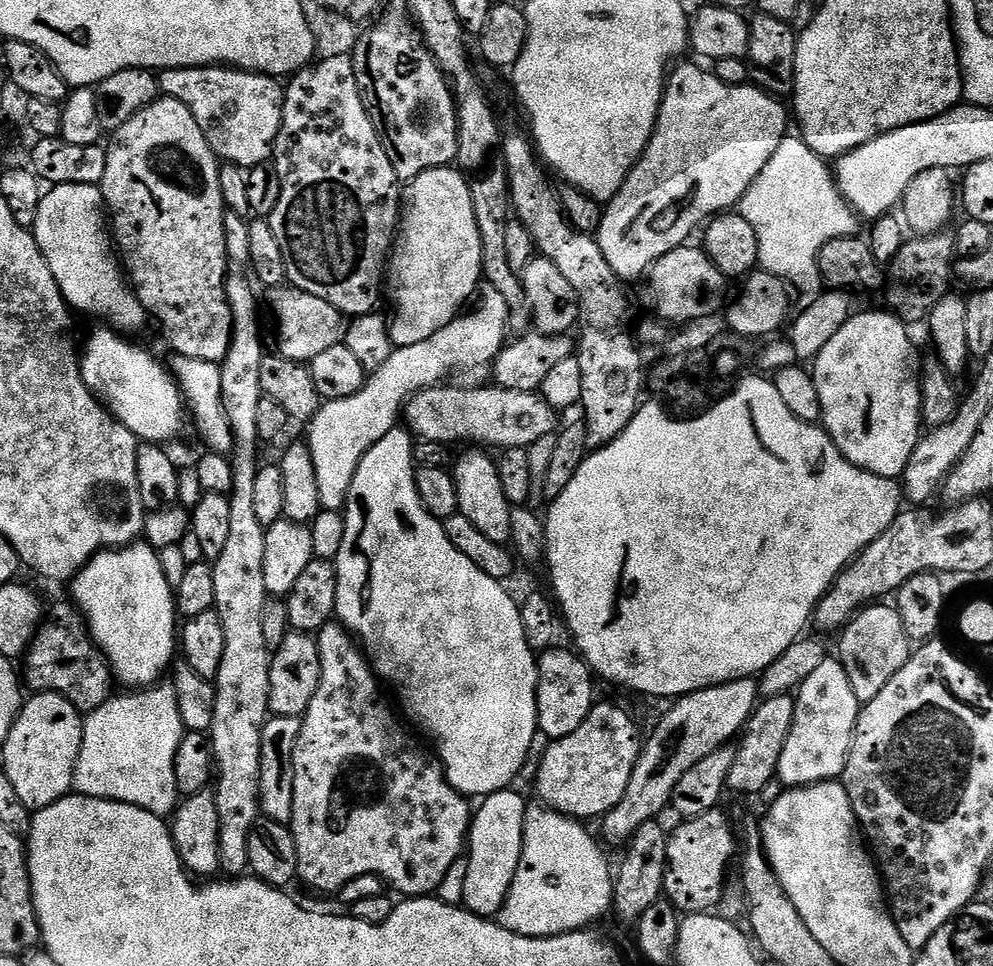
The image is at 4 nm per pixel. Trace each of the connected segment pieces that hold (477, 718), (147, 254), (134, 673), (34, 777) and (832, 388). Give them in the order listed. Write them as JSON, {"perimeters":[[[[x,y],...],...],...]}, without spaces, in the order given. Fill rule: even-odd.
{"perimeters":[[[[397,426],[390,430],[390,434],[386,434],[386,438],[382,438],[378,442],[374,442],[374,446],[371,450],[365,454],[362,458],[362,462],[358,462],[358,470],[354,474],[354,482],[350,482],[350,490],[348,491],[348,502],[346,507],[343,509],[342,515],[344,518],[344,533],[342,534],[342,550],[338,550],[336,559],[334,561],[336,565],[336,573],[338,574],[338,598],[336,599],[336,614],[335,619],[339,623],[343,624],[349,632],[352,633],[353,637],[358,638],[358,643],[365,656],[368,657],[373,672],[376,673],[377,677],[385,685],[389,684],[394,691],[400,695],[400,700],[404,703],[403,715],[413,720],[430,739],[436,743],[436,748],[434,747],[435,755],[438,757],[447,777],[450,782],[450,786],[454,786],[456,790],[462,793],[464,796],[469,798],[485,798],[494,794],[495,792],[502,791],[504,789],[511,789],[513,787],[512,779],[519,774],[524,768],[524,763],[528,760],[528,751],[532,748],[532,739],[538,736],[538,725],[536,723],[536,683],[538,682],[538,670],[536,665],[538,663],[537,653],[533,652],[532,647],[526,642],[526,634],[522,630],[522,618],[520,617],[520,607],[521,605],[515,600],[512,601],[512,596],[510,593],[504,589],[505,585],[501,581],[490,578],[490,574],[482,574],[482,570],[478,570],[478,566],[474,566],[474,562],[470,562],[470,558],[466,558],[466,554],[461,554],[459,550],[454,550],[454,542],[450,542],[450,538],[446,538],[446,530],[444,529],[443,523],[437,520],[436,517],[431,516],[429,512],[424,509],[424,503],[422,498],[418,494],[416,489],[416,469],[418,465],[416,462],[416,450],[414,447],[414,437],[411,432],[408,431],[407,427]]],[[[158,98],[150,106],[146,106],[146,110],[134,114],[134,118],[130,118],[130,122],[126,122],[126,126],[118,129],[111,140],[112,144],[107,145],[106,178],[102,178],[98,187],[101,194],[104,195],[106,212],[110,217],[110,232],[114,237],[119,259],[126,269],[127,279],[135,288],[136,296],[147,310],[149,317],[153,321],[157,320],[168,331],[168,336],[172,339],[172,352],[175,355],[220,364],[228,357],[228,351],[232,346],[232,311],[228,305],[226,290],[224,289],[224,283],[228,281],[230,271],[230,253],[228,251],[230,233],[224,229],[226,209],[222,198],[222,186],[218,186],[218,170],[220,169],[218,157],[206,142],[198,122],[194,122],[194,114],[190,114],[190,110],[181,100],[171,98]]],[[[144,543],[96,553],[70,584],[71,599],[83,612],[92,640],[111,665],[115,681],[132,690],[155,685],[169,671],[178,648],[174,585],[162,570],[159,551]]],[[[42,692],[23,701],[18,718],[2,746],[2,766],[18,798],[29,810],[48,808],[73,791],[72,779],[82,750],[84,716],[66,698]]],[[[883,310],[884,312],[864,312],[861,311],[859,314],[852,315],[851,318],[842,326],[838,334],[831,338],[830,342],[826,344],[821,350],[821,352],[816,356],[814,363],[811,365],[810,371],[812,377],[816,379],[816,385],[818,386],[818,398],[822,398],[822,427],[825,432],[828,433],[829,438],[831,438],[836,443],[836,448],[839,452],[848,459],[850,463],[854,466],[858,466],[862,470],[867,472],[873,472],[876,476],[886,476],[889,478],[900,478],[903,477],[906,466],[910,462],[910,454],[914,454],[914,446],[920,441],[922,435],[922,417],[920,414],[920,378],[922,375],[921,369],[918,367],[918,360],[916,364],[916,352],[912,349],[912,340],[908,337],[908,331],[910,331],[909,325],[905,321],[901,320],[899,315],[893,314],[891,311]]]]}

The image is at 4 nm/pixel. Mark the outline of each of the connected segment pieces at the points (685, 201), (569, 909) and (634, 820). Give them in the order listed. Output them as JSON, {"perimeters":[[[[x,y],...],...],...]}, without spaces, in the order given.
{"perimeters":[[[[699,63],[683,64],[676,66],[681,68],[671,69],[650,142],[622,182],[616,197],[607,201],[600,226],[594,233],[602,254],[606,254],[606,262],[610,262],[610,270],[614,270],[621,282],[636,280],[639,276],[641,279],[658,258],[670,254],[670,250],[685,247],[696,227],[699,229],[705,222],[735,209],[746,190],[750,190],[754,178],[762,174],[762,166],[774,158],[778,146],[790,132],[790,112],[783,99],[751,82],[722,82],[715,71],[708,69],[707,72],[699,68],[704,67]]],[[[528,806],[525,810],[525,832],[524,832],[524,849],[521,854],[521,861],[518,862],[517,873],[514,874],[513,885],[510,886],[508,897],[505,900],[505,904],[502,906],[499,915],[498,922],[506,930],[511,932],[517,932],[523,936],[561,936],[564,932],[579,932],[587,929],[595,922],[599,916],[609,915],[612,908],[612,893],[614,891],[614,876],[610,871],[608,873],[608,860],[604,857],[605,849],[598,843],[597,837],[587,832],[585,825],[579,820],[573,820],[570,816],[564,816],[561,812],[556,812],[553,808],[546,808],[543,806]]],[[[749,678],[731,680],[679,697],[673,703],[676,705],[657,722],[652,737],[643,741],[634,774],[630,774],[630,786],[626,786],[626,794],[622,794],[622,802],[618,802],[618,806],[614,806],[614,810],[610,810],[602,818],[601,824],[604,825],[601,826],[599,835],[602,840],[604,835],[603,843],[616,844],[620,839],[623,841],[631,838],[638,826],[657,819],[661,815],[659,812],[667,813],[674,786],[678,786],[682,774],[686,774],[690,766],[702,762],[706,754],[714,754],[714,750],[725,747],[743,733],[744,725],[752,717],[760,695],[759,683]]]]}

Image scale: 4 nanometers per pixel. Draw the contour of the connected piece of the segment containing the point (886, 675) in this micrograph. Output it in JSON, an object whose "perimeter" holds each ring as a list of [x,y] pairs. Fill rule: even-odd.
{"perimeter":[[[880,606],[865,607],[852,623],[843,629],[842,635],[839,637],[841,640],[838,659],[843,664],[846,674],[850,678],[850,686],[854,686],[854,694],[860,699],[861,705],[868,704],[874,698],[878,698],[878,694],[882,694],[882,686],[886,686],[886,682],[890,682],[890,678],[894,678],[894,674],[898,674],[898,670],[906,667],[910,655],[910,641],[906,634],[906,626],[902,626],[902,618],[896,613],[895,607],[876,607]]]}

